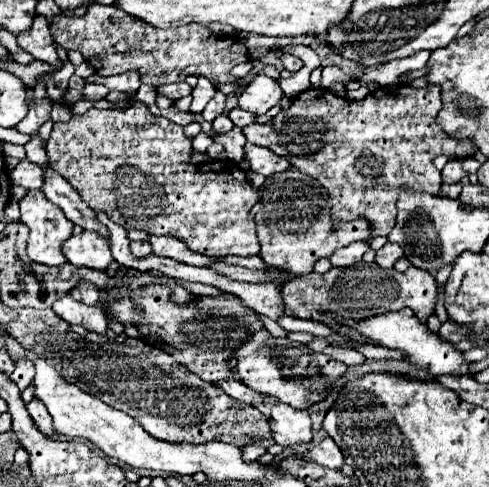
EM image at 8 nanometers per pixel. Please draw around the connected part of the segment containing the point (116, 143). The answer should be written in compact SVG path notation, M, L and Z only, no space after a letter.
M130 100L128 108L90 108L82 116L72 116L68 122L56 122L46 142L46 152L52 168L78 190L94 212L106 212L112 222L126 230L138 228L158 236L176 236L190 250L206 256L258 254L260 242L256 238L256 224L250 218L250 208L258 200L258 190L252 188L244 170L230 160L216 164L192 164L192 138L188 138L182 130L182 126L168 118L152 114L144 102Z

